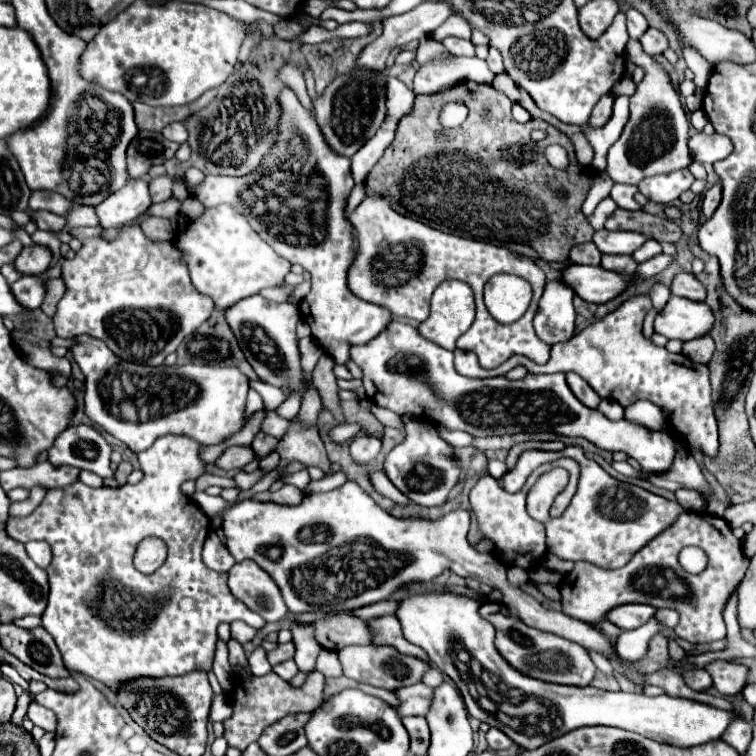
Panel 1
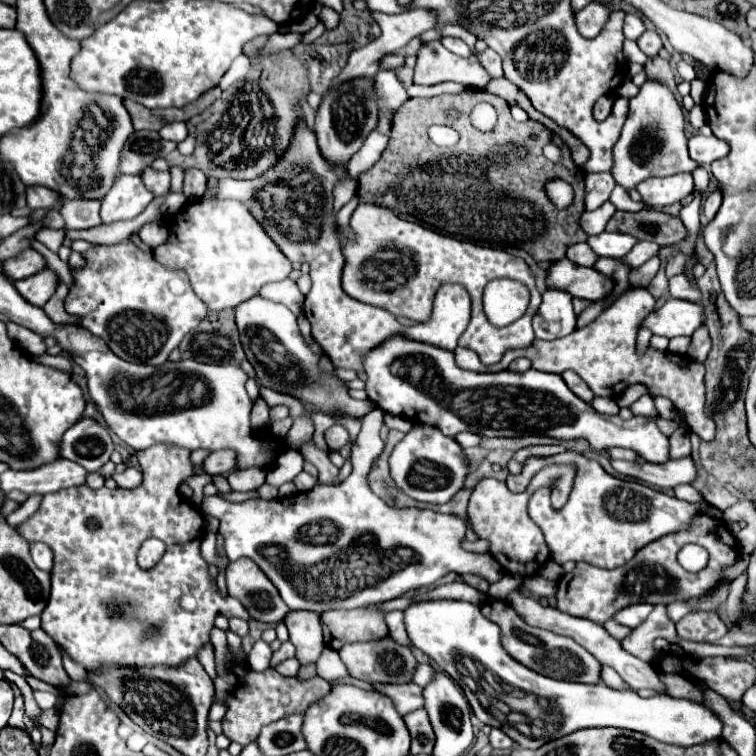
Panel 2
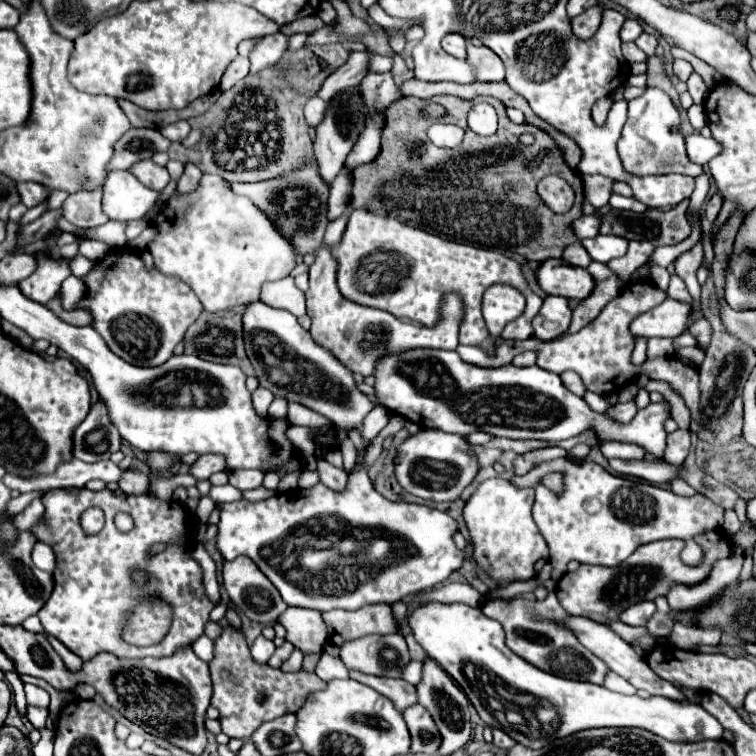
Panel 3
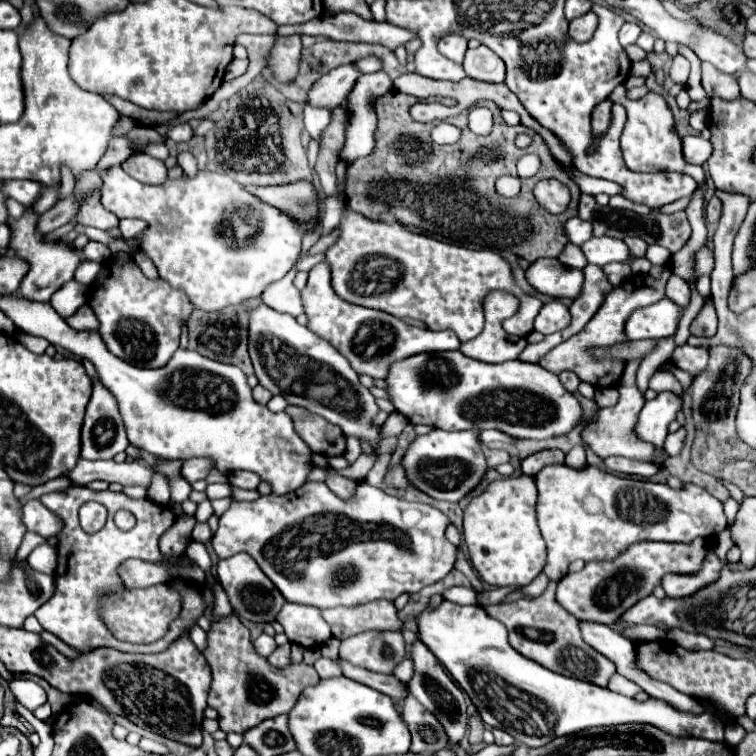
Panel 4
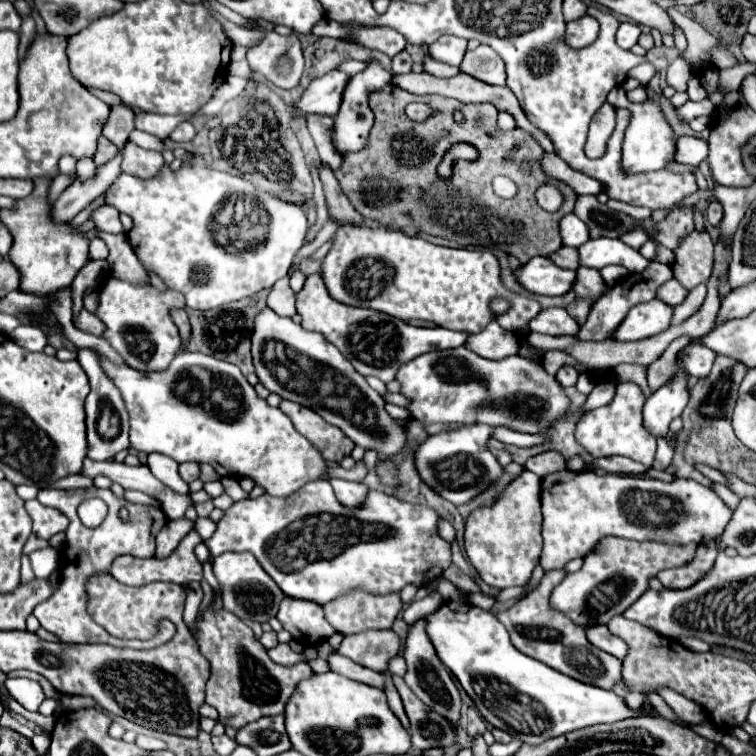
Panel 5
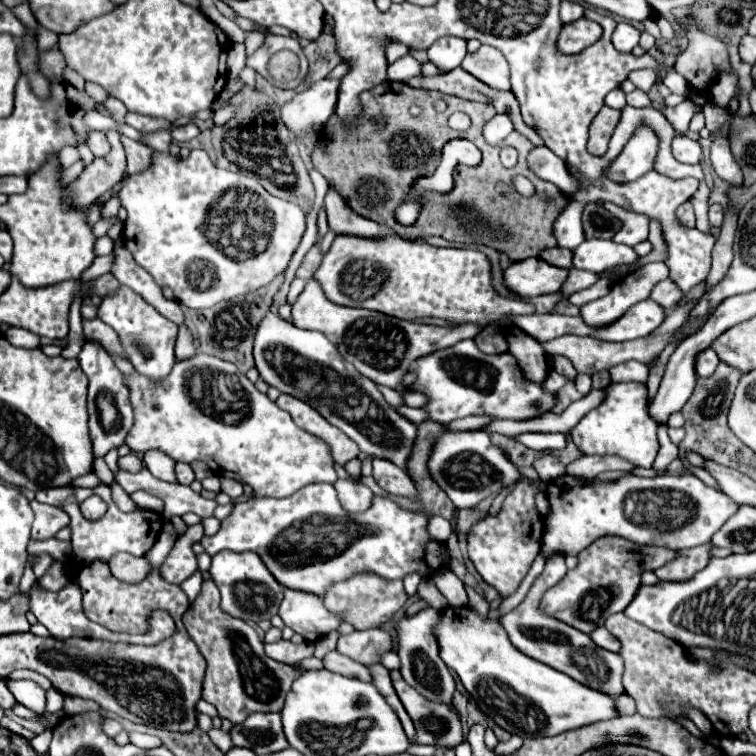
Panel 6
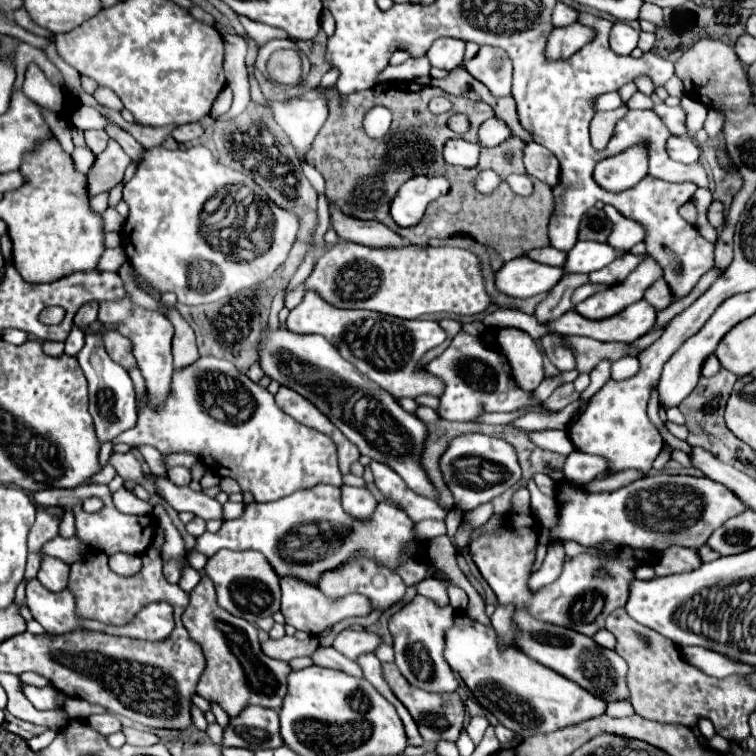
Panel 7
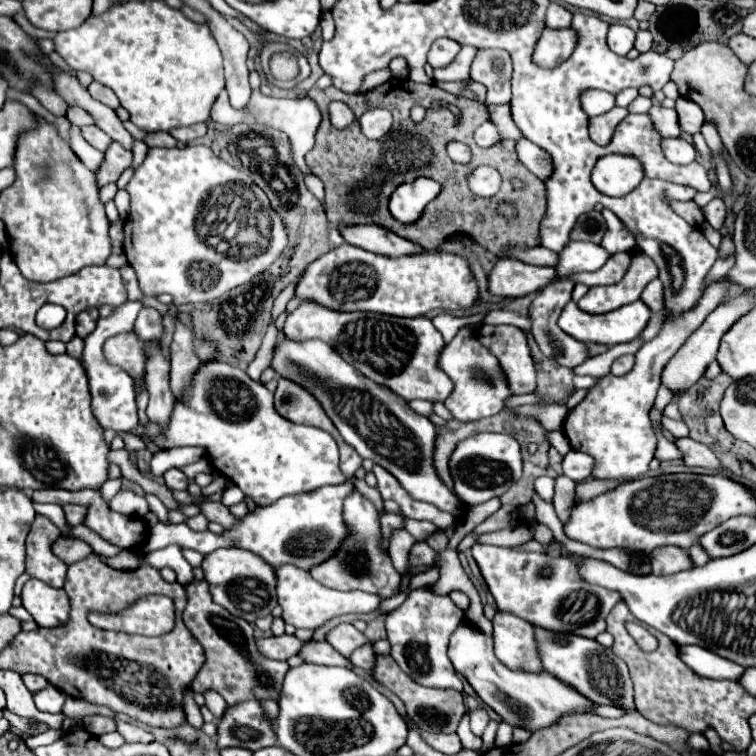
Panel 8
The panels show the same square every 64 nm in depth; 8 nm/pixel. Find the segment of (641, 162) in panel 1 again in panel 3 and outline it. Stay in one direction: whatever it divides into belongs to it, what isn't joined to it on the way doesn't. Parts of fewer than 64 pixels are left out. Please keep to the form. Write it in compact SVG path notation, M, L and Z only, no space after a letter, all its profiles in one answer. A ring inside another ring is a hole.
M628 42L628 44L622 44L622 54L624 58L629 62L629 58L632 62L643 62L646 61L646 54L634 44L634 42ZM646 88L640 98L628 102L628 120L624 124L622 136L618 140L618 154L624 168L630 174L688 174L692 178L700 176L704 170L700 164L688 160L684 150L684 138L680 134L680 116L670 98L658 88Z

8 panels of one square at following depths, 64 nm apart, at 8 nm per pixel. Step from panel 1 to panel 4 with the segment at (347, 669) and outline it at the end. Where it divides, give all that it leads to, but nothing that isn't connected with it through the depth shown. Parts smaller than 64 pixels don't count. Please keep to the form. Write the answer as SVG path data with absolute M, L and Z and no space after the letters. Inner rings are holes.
M364 632L342 640L340 658L372 672L392 674L394 666L404 660L406 648L400 632Z

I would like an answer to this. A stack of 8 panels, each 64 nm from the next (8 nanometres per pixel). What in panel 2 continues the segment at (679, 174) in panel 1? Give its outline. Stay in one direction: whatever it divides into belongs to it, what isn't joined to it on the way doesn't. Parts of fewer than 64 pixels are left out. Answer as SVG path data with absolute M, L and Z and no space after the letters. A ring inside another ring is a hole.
M692 174L646 178L636 186L636 190L640 192L644 204L668 206L690 196L694 192L694 180L692 180Z

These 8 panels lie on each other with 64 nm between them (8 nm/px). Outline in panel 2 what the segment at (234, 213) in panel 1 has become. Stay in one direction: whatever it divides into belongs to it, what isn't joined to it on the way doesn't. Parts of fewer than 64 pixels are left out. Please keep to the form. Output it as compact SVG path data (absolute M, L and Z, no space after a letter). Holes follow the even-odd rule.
M204 194L196 202L190 202L190 214L182 212L184 208L166 218L168 240L154 248L154 258L170 270L186 272L194 292L208 310L236 308L258 296L264 284L284 280L292 272L292 262L266 234L262 224L252 218L244 202L206 198Z

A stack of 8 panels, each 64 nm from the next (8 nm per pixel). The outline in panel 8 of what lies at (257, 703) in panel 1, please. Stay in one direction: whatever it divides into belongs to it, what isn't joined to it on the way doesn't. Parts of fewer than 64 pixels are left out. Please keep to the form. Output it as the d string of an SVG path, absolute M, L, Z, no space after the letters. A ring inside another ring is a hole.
M192 580L184 588L188 594L184 624L192 632L192 636L202 644L206 654L206 662L192 682L192 690L204 692L212 688L220 692L228 704L256 698L278 698L282 680L290 666L280 660L260 658L260 654L256 654L252 626L246 620L232 616L228 610L212 602L208 584L204 580Z

